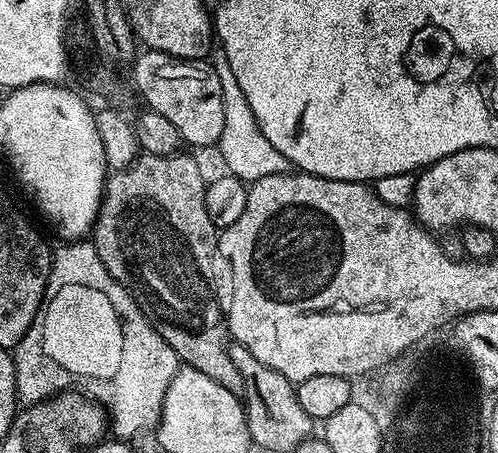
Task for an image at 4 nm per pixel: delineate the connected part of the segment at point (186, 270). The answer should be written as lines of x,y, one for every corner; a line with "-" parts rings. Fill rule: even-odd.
141,154
132,162
130,167
112,171
107,177
107,182
103,190
103,205
99,208
99,217
95,219
93,243
97,254
101,258
101,262
105,266
105,270
109,270
109,274
113,279
126,286
132,293
138,294
144,301
147,299
148,302
151,303
152,310
155,311
165,323
172,324
173,327
180,328
181,331
187,332
184,334
183,340
178,340
177,338
171,340
173,350
179,356
180,361
182,361
186,367
201,370
201,374
215,377
221,386
225,386
231,392
239,394
244,391
243,375
231,357
232,345
229,343
229,329
225,319
224,305
219,305
219,300
215,297
214,290
211,289
210,276
211,271
215,268
215,252
217,256
221,248
221,236
207,209
207,186
209,180
208,177
203,177
203,168
193,157
183,155
184,154
149,156

